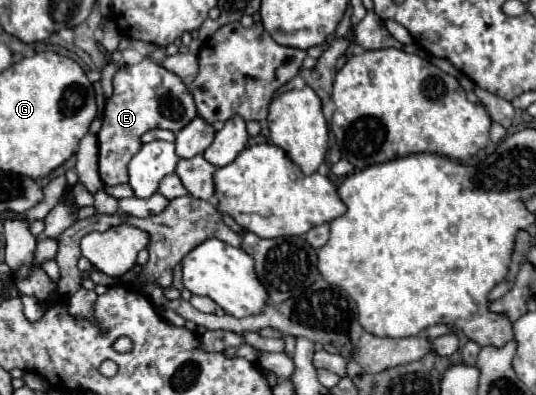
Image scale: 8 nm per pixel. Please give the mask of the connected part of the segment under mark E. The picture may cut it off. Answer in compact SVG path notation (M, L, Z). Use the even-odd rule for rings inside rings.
M145 58L139 64L123 66L117 70L113 78L113 96L105 106L103 126L97 134L99 138L99 176L103 184L125 184L127 180L127 164L133 154L141 148L141 134L163 128L171 132L179 132L197 116L197 108L193 96L185 88L185 84L171 72L167 72L161 64L155 64L151 58Z

